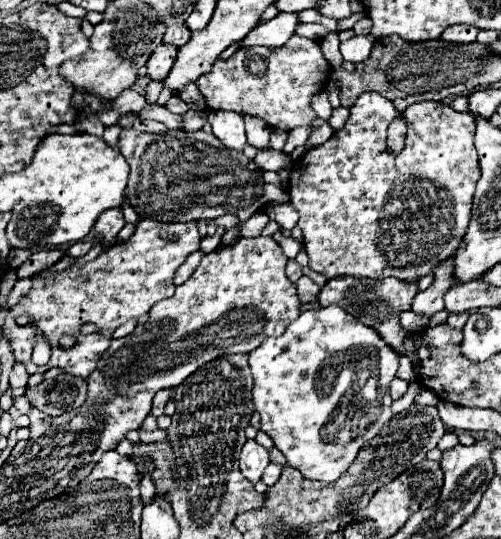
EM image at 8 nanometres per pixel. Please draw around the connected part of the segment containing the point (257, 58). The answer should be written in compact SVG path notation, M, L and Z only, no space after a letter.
M294 35L288 39L286 45L270 49L270 47L250 47L250 49L238 49L230 59L216 61L212 65L212 71L200 75L196 79L196 85L200 93L206 99L206 107L210 111L236 111L236 113L250 113L256 117L262 117L272 129L280 131L292 131L294 127L310 125L316 119L314 109L310 107L310 99L314 93L318 93L324 83L328 81L330 63L324 59L320 41L318 39L306 39Z

